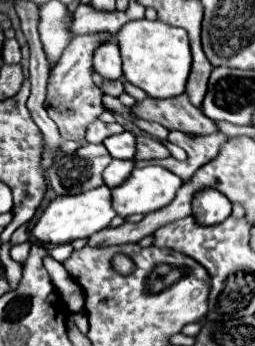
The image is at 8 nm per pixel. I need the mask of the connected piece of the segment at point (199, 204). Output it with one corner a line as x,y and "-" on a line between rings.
204,188
198,190
192,198
192,216
204,226
224,222
230,214
232,214
232,204
218,190

